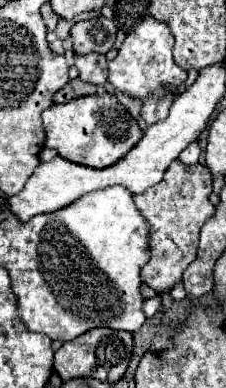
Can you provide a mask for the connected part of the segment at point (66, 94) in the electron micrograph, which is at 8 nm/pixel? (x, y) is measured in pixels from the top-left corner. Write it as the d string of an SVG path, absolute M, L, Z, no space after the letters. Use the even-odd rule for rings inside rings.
M72 79L68 81L62 91L58 91L54 97L56 103L64 103L64 101L70 101L70 99L76 99L76 97L84 97L84 95L94 95L96 93L96 85L90 85L90 83L84 83L80 79Z

